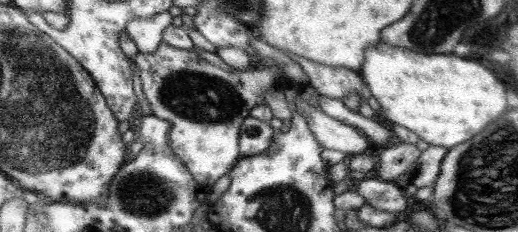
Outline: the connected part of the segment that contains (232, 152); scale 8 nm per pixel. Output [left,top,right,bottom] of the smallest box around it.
[131,43,296,190]

